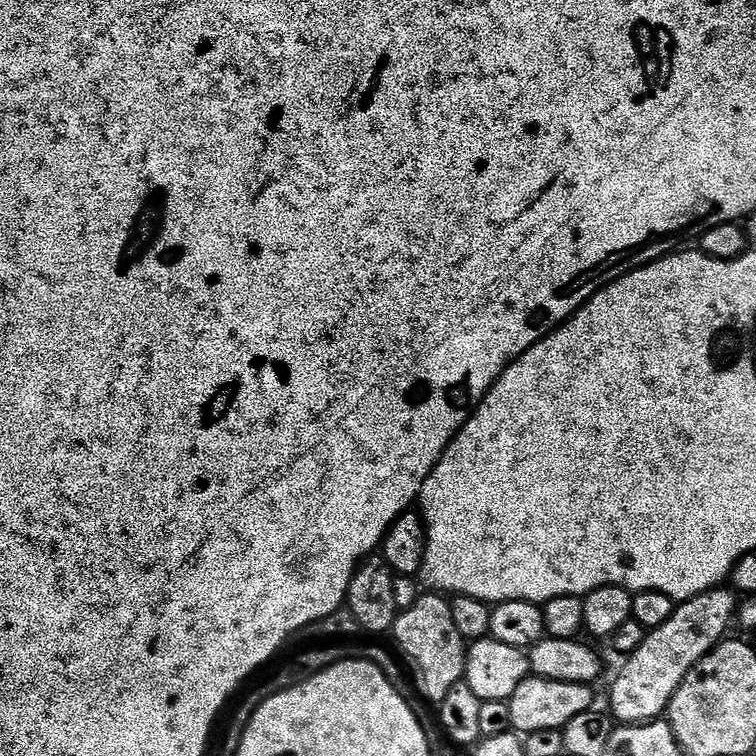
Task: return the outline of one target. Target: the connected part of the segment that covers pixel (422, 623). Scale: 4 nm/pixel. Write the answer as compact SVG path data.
M421 595L414 606L401 611L396 618L395 636L401 650L412 659L411 667L420 671L420 692L426 699L433 702L444 700L452 687L465 679L468 648L456 624L452 605L443 595Z

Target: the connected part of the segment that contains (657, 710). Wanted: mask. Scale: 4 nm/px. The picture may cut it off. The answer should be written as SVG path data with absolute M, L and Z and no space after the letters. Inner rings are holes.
M728 586L713 588L692 600L677 603L673 616L658 628L651 629L642 646L625 659L628 661L624 669L612 684L611 715L624 726L651 724L661 719L684 679L729 635L728 627L734 624L737 616L738 596Z

